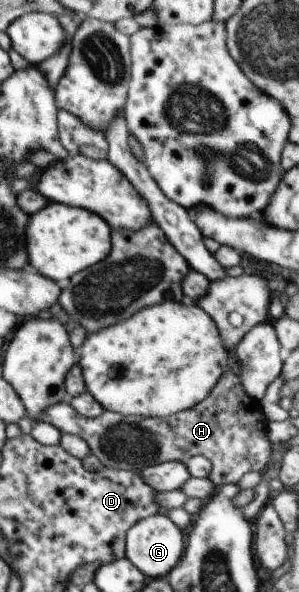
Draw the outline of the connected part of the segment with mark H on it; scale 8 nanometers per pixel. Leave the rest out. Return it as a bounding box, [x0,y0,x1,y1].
[39,370,274,486]

